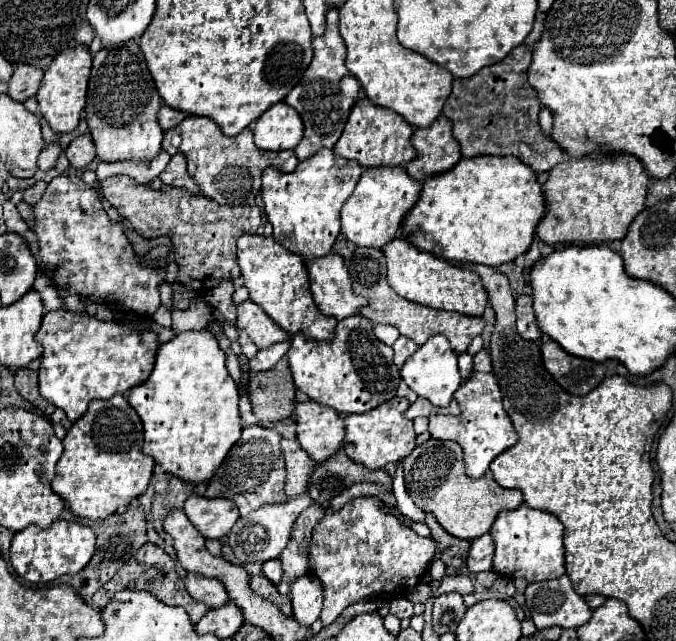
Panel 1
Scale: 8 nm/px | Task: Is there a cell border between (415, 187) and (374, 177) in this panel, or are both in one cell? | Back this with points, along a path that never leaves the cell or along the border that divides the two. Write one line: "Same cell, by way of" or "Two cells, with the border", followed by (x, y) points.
Same cell, by way of (394, 181)

